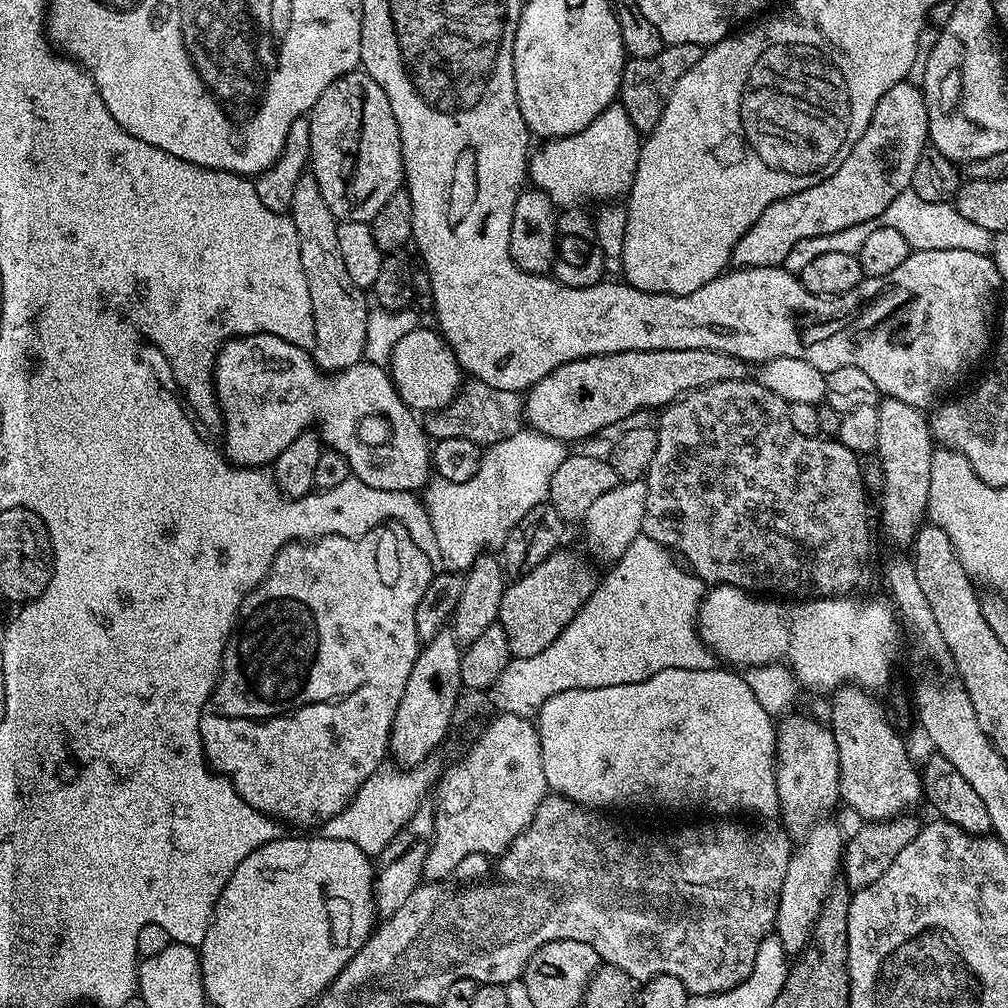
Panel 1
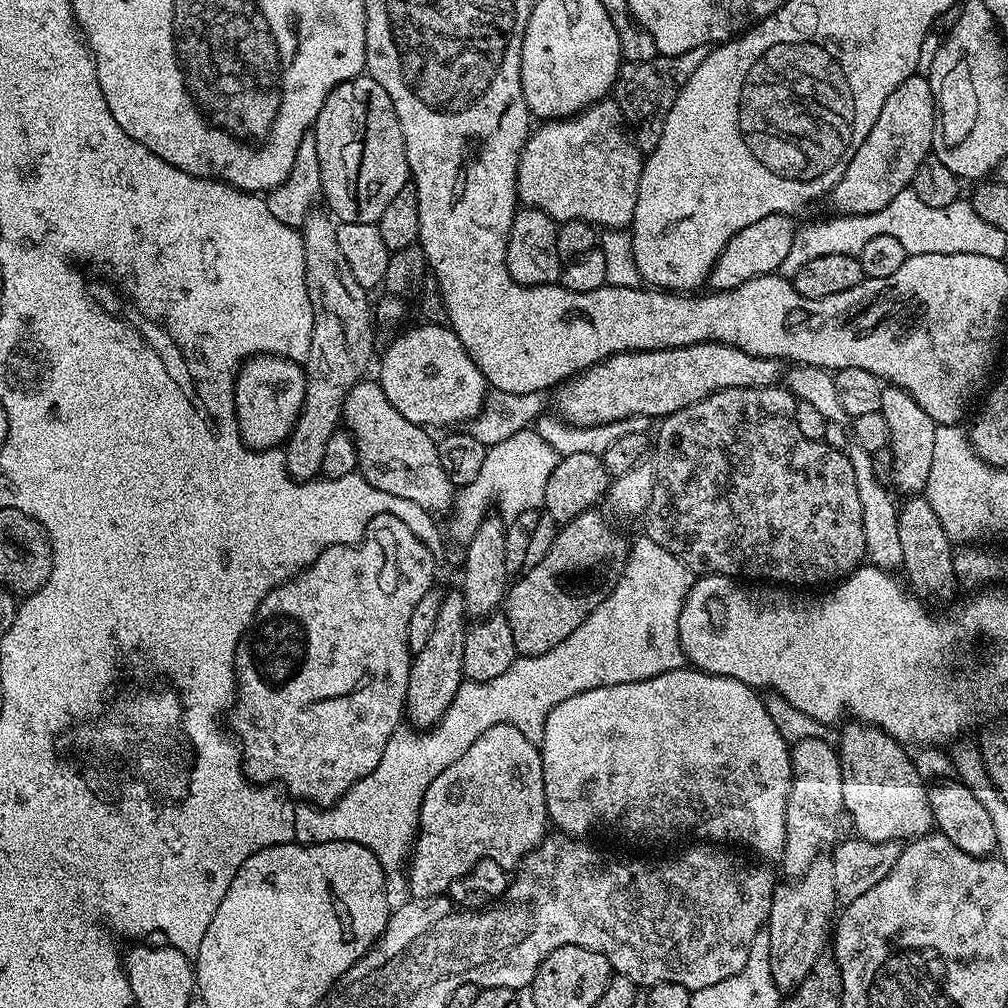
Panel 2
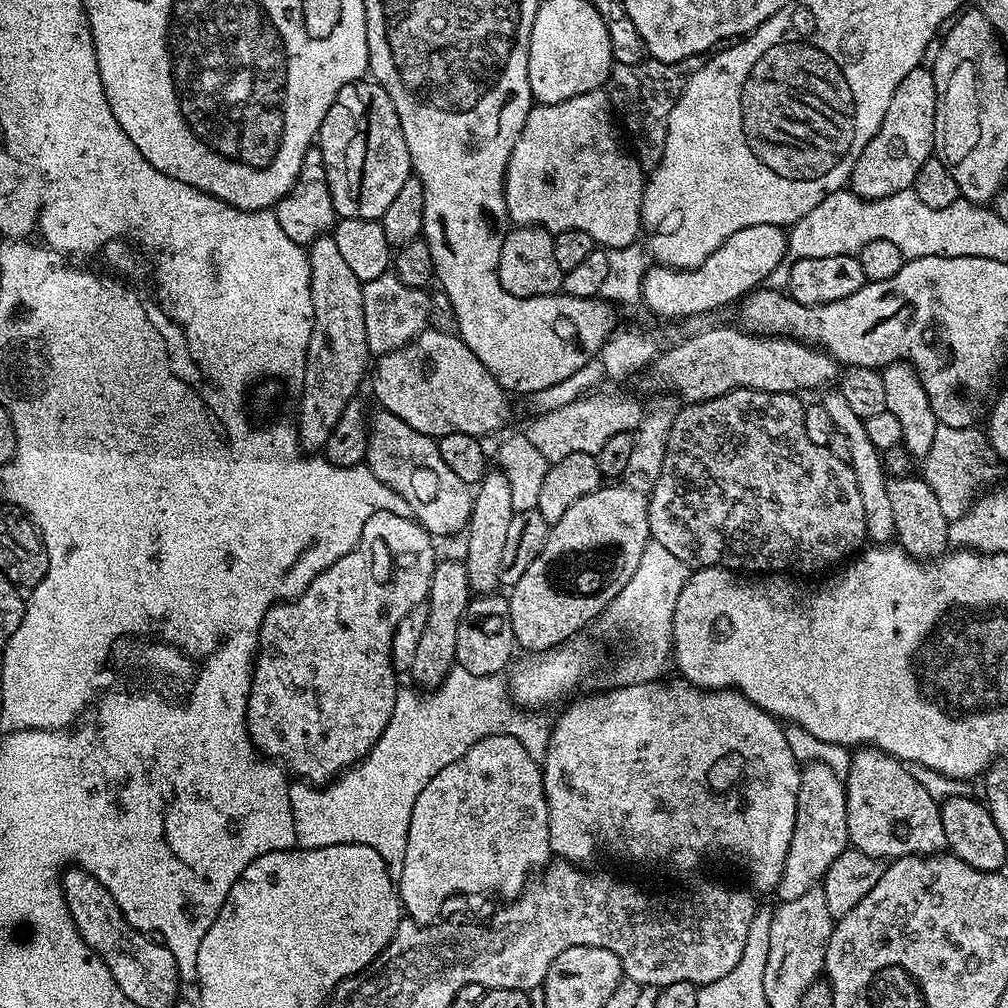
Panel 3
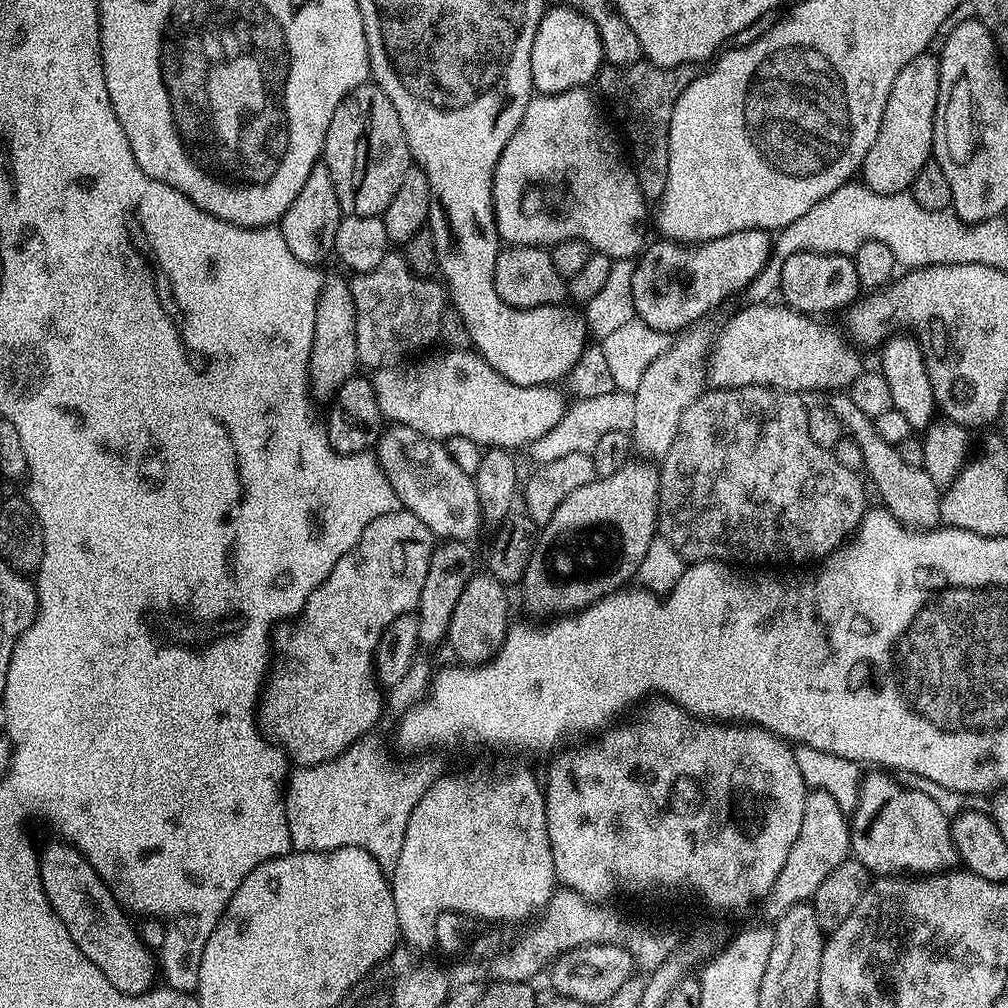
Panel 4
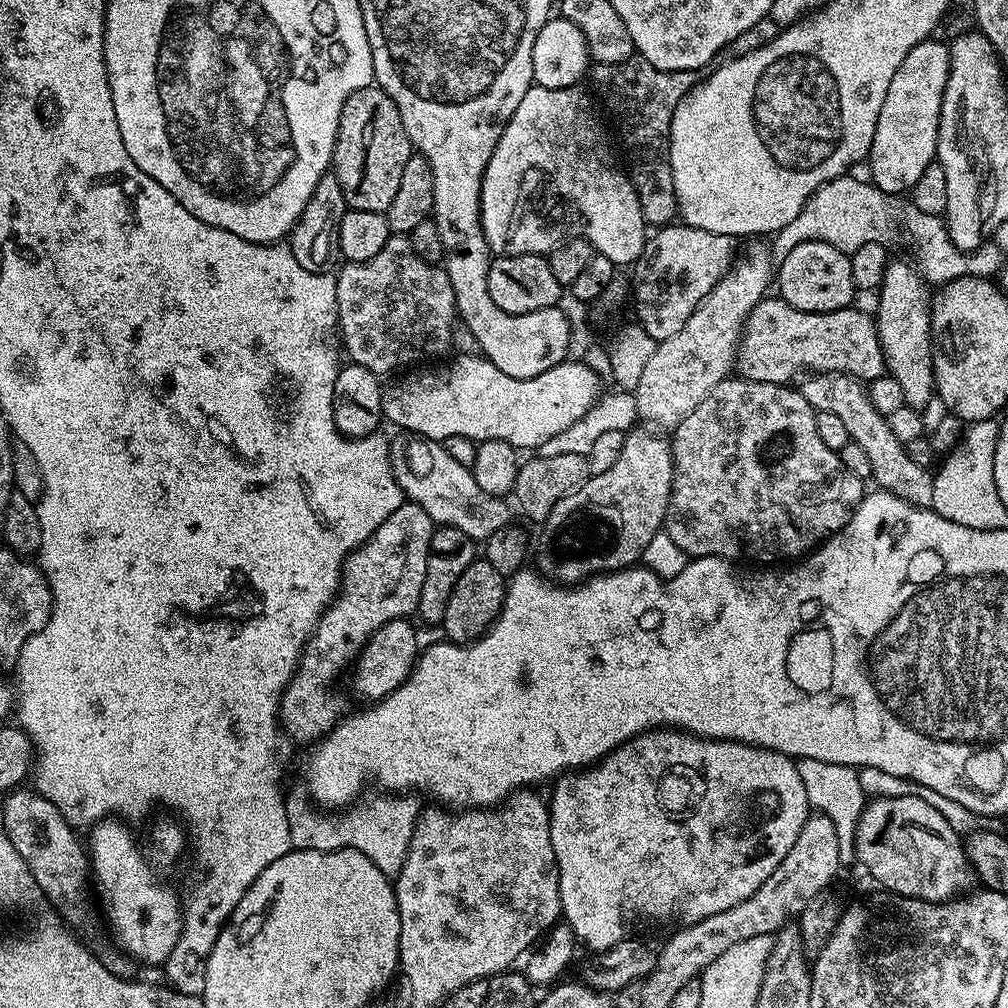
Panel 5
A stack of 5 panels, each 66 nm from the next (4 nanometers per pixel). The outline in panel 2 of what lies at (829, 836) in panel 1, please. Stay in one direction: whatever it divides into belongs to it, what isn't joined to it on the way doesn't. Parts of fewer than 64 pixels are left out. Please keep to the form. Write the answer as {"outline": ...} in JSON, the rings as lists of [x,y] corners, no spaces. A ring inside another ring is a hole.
{"outline":[[[820,855],[814,862],[810,862],[810,870],[806,870],[806,874],[795,877],[791,882],[777,883],[766,925],[766,939],[770,946],[770,970],[774,974],[777,988],[797,988],[806,978],[806,974],[810,974],[814,962],[820,960],[825,953],[837,912],[834,862],[831,855]]]}

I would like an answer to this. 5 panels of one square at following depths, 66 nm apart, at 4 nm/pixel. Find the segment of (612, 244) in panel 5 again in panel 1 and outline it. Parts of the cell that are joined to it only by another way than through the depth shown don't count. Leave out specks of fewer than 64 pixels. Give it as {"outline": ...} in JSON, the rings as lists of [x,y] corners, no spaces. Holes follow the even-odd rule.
{"outline":[[[614,102],[586,130],[557,140],[544,140],[541,148],[531,153],[527,179],[531,187],[540,189],[561,209],[588,206],[591,200],[616,202],[632,191],[641,143],[641,133],[630,122],[626,110]]]}

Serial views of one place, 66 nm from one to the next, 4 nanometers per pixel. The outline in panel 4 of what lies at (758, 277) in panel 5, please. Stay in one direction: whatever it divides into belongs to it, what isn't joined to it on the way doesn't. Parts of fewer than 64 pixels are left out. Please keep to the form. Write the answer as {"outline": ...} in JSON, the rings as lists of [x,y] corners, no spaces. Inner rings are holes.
{"outline":[[[692,326],[681,331],[673,339],[664,354],[650,363],[642,374],[642,382],[632,393],[635,417],[630,431],[632,447],[641,457],[652,462],[659,462],[674,446],[674,434],[678,434],[678,422],[690,402],[700,397],[706,388],[706,357],[711,349],[713,337],[708,336],[704,326]]]}

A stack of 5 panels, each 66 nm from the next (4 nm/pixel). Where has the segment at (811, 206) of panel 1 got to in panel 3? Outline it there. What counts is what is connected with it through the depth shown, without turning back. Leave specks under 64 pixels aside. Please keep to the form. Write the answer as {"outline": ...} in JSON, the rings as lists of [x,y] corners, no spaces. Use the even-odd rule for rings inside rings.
{"outline":[[[921,66],[910,70],[902,82],[898,82],[898,90],[890,98],[890,106],[882,118],[882,126],[878,126],[878,134],[866,142],[862,154],[852,171],[850,191],[863,200],[881,200],[890,198],[890,194],[907,192],[911,189],[918,170],[922,170],[922,162],[926,162],[934,152],[934,118],[936,117],[936,87],[931,67]],[[763,224],[762,226],[746,226],[746,230],[738,230],[702,262],[697,268],[668,268],[664,264],[649,267],[648,273],[642,282],[640,299],[643,307],[648,307],[656,316],[665,316],[668,320],[683,321],[685,318],[703,317],[715,308],[724,308],[727,304],[735,305],[749,292],[755,291],[767,281],[768,275],[774,266],[785,263],[784,255],[788,249],[788,234],[781,225]]]}

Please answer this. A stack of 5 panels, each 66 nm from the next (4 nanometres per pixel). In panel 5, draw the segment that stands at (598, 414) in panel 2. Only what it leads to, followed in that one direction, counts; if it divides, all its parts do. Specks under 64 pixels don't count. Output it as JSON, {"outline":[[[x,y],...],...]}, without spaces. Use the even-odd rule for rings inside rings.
{"outline":[[[779,298],[760,300],[744,319],[734,368],[743,379],[785,386],[805,374],[817,372],[841,372],[861,382],[886,372],[876,322],[869,313],[867,316],[859,312],[856,306],[829,312],[794,310],[794,306]]]}

